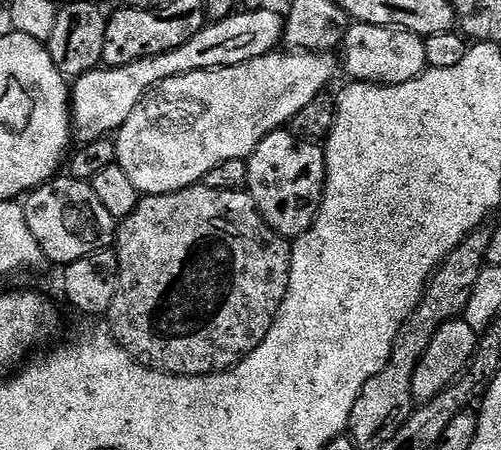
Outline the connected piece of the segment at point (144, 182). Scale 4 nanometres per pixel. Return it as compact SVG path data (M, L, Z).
M273 53L256 60L250 60L244 64L238 66L232 66L230 68L213 69L211 71L192 72L188 74L182 74L180 76L174 76L170 79L166 79L159 84L156 84L151 90L149 90L139 103L134 107L132 113L126 119L125 123L117 130L114 137L114 144L116 148L115 162L126 173L126 175L132 181L132 185L142 195L162 195L177 192L178 190L184 190L192 185L199 184L207 173L214 170L215 167L220 166L224 162L230 160L245 160L250 156L256 146L263 141L265 137L274 131L287 126L294 116L296 116L310 101L318 95L325 92L325 87L332 79L334 71L338 69L338 63L333 59L334 55L330 53L319 54L305 54L305 53Z

